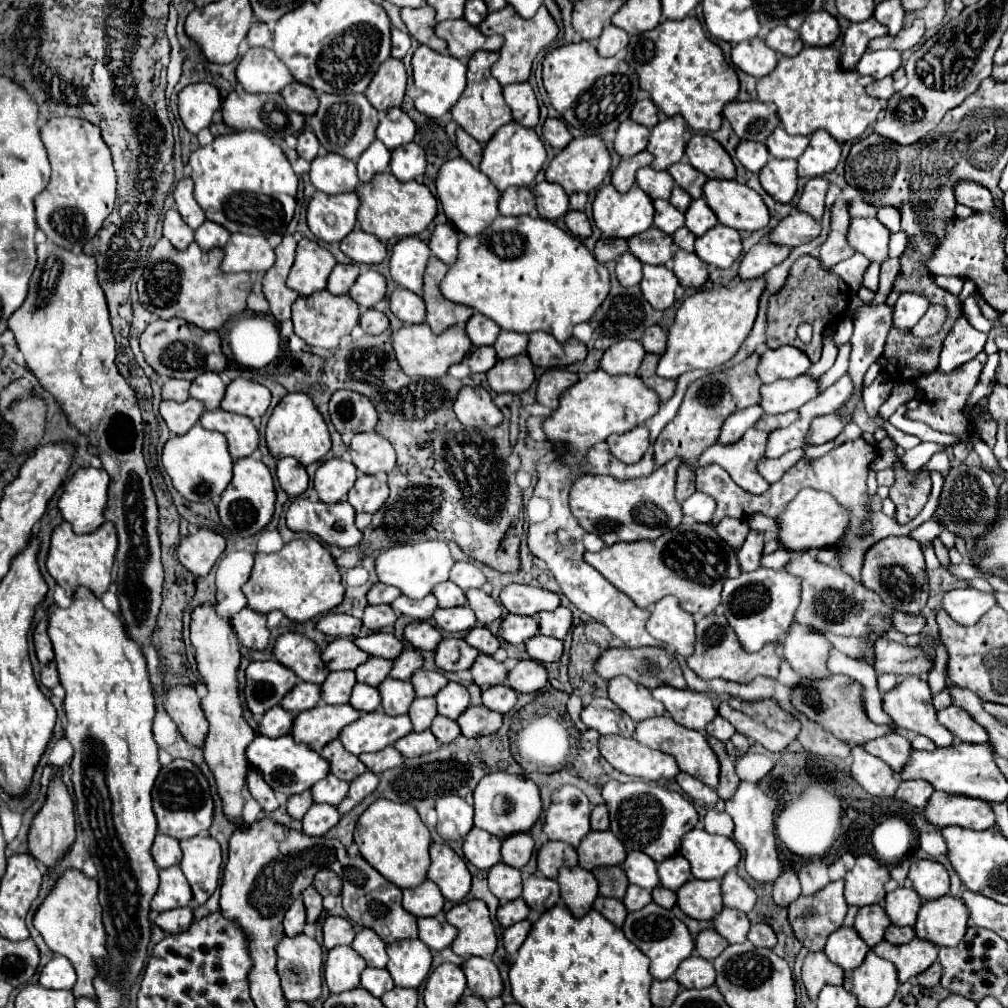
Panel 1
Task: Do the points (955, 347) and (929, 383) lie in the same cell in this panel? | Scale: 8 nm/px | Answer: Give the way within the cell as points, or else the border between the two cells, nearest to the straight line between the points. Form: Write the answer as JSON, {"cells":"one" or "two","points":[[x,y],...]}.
{"cells":"two","points":[[937,369],[943,375],[953,374],[957,369],[960,369],[960,366],[971,362],[983,351]]}

